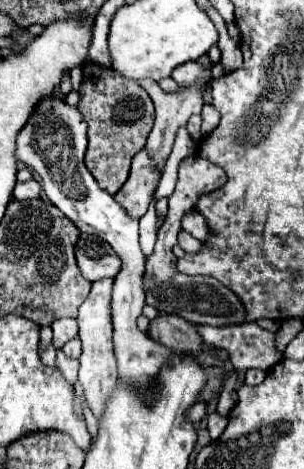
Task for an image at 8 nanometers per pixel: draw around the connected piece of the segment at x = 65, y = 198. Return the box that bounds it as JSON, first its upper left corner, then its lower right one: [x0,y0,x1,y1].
[16,94,172,386]

